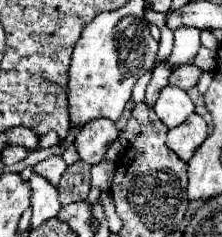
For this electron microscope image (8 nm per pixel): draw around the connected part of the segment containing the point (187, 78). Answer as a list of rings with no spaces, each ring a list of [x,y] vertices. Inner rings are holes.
[[[180,66],[178,70],[174,70],[172,74],[170,74],[170,84],[172,86],[178,86],[178,88],[182,88],[182,90],[188,90],[188,88],[192,88],[192,86],[196,86],[198,84],[198,78],[200,78],[200,68],[196,68],[196,66]]]

